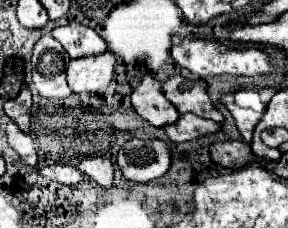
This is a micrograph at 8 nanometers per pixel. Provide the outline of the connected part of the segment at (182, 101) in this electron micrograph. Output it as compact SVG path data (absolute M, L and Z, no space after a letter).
M175 75L169 81L165 81L161 87L165 97L169 97L169 101L177 107L181 115L195 113L215 123L223 123L223 115L215 109L215 105L207 95L207 89L197 79Z

